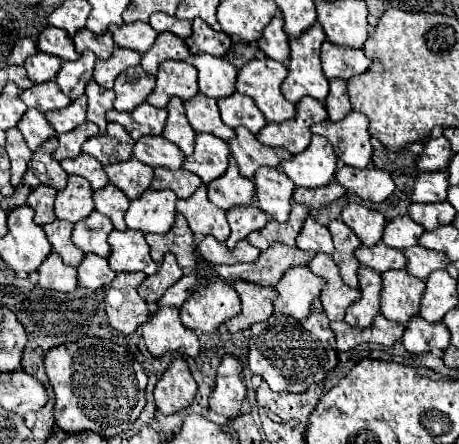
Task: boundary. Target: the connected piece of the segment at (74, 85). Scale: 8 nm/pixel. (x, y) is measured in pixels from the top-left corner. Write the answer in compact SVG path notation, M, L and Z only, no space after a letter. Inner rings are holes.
M83 51L77 61L65 61L63 67L59 69L57 85L71 101L83 95L83 89L91 79L93 65L95 65L95 55L91 55L91 51Z

